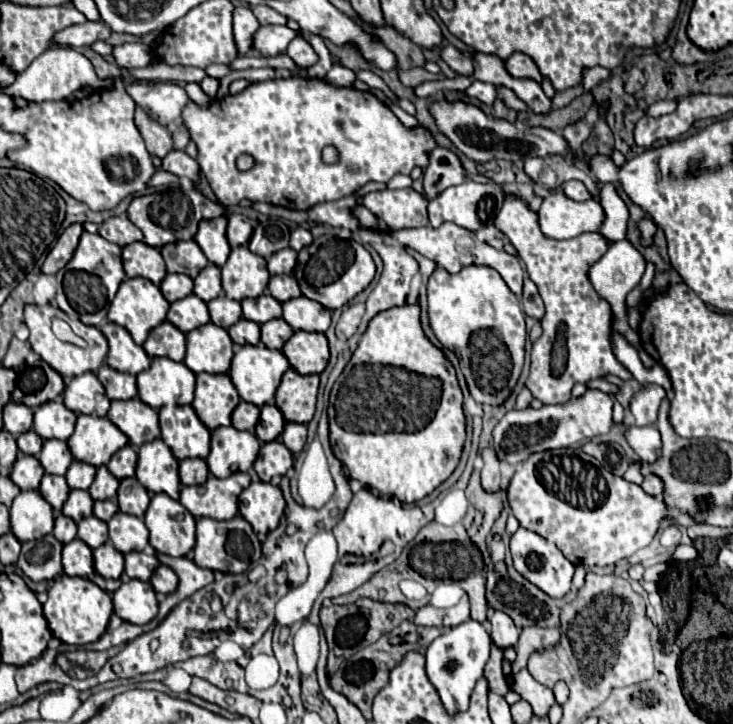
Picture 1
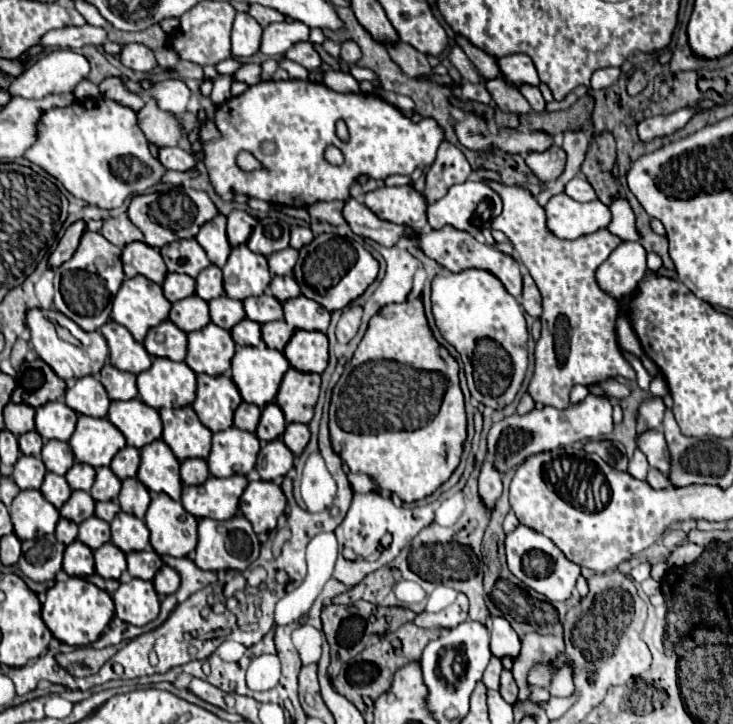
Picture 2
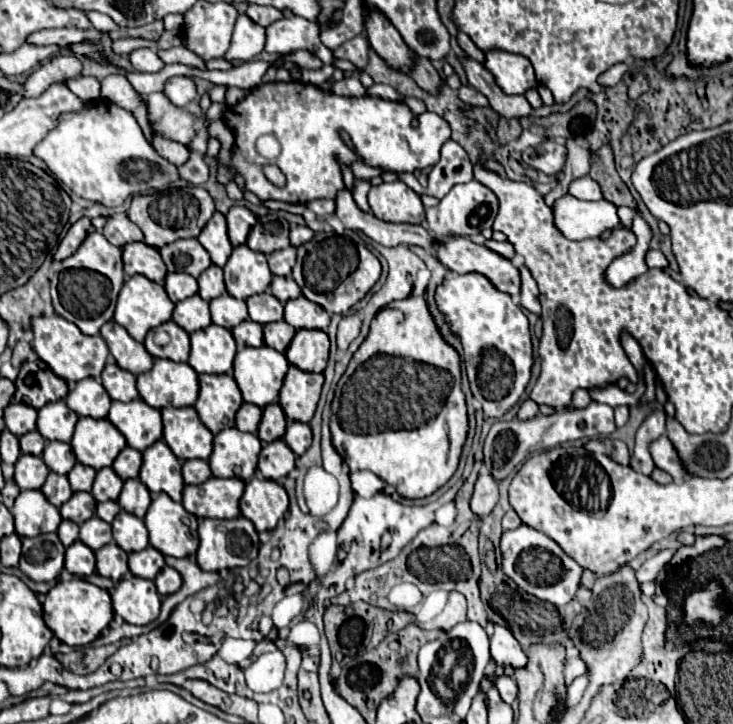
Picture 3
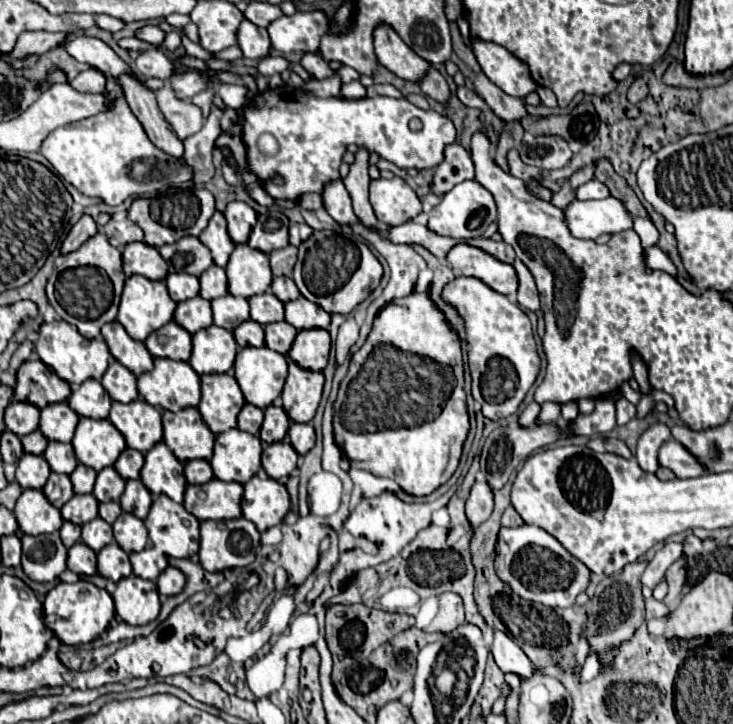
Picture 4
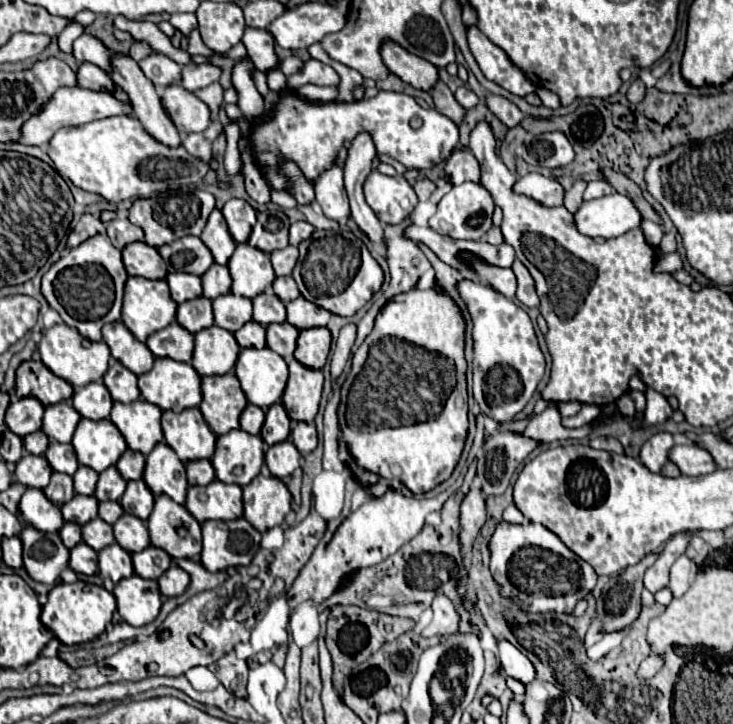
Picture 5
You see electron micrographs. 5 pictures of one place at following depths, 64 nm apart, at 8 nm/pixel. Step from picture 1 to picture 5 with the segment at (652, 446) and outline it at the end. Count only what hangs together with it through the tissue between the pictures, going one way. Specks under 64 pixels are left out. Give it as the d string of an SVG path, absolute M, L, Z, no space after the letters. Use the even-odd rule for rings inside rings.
M674 444L668 452L668 460L674 462L684 476L702 476L716 470L710 454L694 444Z

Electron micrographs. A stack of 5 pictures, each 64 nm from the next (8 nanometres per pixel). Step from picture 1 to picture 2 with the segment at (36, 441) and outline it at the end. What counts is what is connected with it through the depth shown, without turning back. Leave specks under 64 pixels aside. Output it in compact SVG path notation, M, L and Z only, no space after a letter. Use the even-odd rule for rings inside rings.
M26 432L22 436L18 436L18 444L20 444L20 450L22 454L30 454L30 456L40 456L40 450L44 446L44 440L38 432Z

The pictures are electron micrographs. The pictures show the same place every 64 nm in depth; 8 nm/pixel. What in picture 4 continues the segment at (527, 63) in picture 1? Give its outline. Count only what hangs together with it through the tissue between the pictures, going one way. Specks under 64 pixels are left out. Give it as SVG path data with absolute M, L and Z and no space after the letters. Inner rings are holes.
M474 42L474 54L482 72L506 94L526 98L526 94L536 90L538 84L532 80L526 62L518 60L506 48L494 42Z

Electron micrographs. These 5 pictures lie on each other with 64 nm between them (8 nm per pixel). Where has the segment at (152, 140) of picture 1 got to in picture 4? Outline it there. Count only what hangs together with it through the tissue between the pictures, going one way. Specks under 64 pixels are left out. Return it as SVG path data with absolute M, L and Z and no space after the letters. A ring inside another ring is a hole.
M170 84L156 92L156 104L164 116L164 120L170 124L172 132L184 142L188 136L196 134L202 128L202 112L192 102L178 102L174 98L174 90L170 90Z

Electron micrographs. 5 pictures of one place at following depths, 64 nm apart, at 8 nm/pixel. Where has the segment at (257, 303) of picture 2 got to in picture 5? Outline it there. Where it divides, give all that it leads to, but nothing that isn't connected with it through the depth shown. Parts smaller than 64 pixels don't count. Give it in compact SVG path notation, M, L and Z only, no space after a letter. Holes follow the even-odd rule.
M266 288L262 294L254 296L252 304L254 304L254 322L262 326L268 326L274 322L286 322L286 306L272 292L272 288Z

